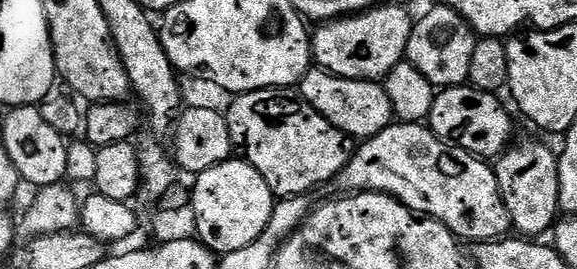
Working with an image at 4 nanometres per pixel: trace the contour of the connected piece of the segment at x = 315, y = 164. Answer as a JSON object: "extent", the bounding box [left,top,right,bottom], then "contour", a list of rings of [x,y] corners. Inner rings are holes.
{"extent":[225,89,353,197],"contour":[[[258,89],[252,93],[240,93],[234,98],[231,110],[225,116],[229,123],[231,144],[269,183],[271,192],[279,197],[302,197],[318,185],[334,182],[336,175],[350,160],[353,145],[346,133],[341,132],[329,119],[325,119],[298,91],[286,89]]]}

